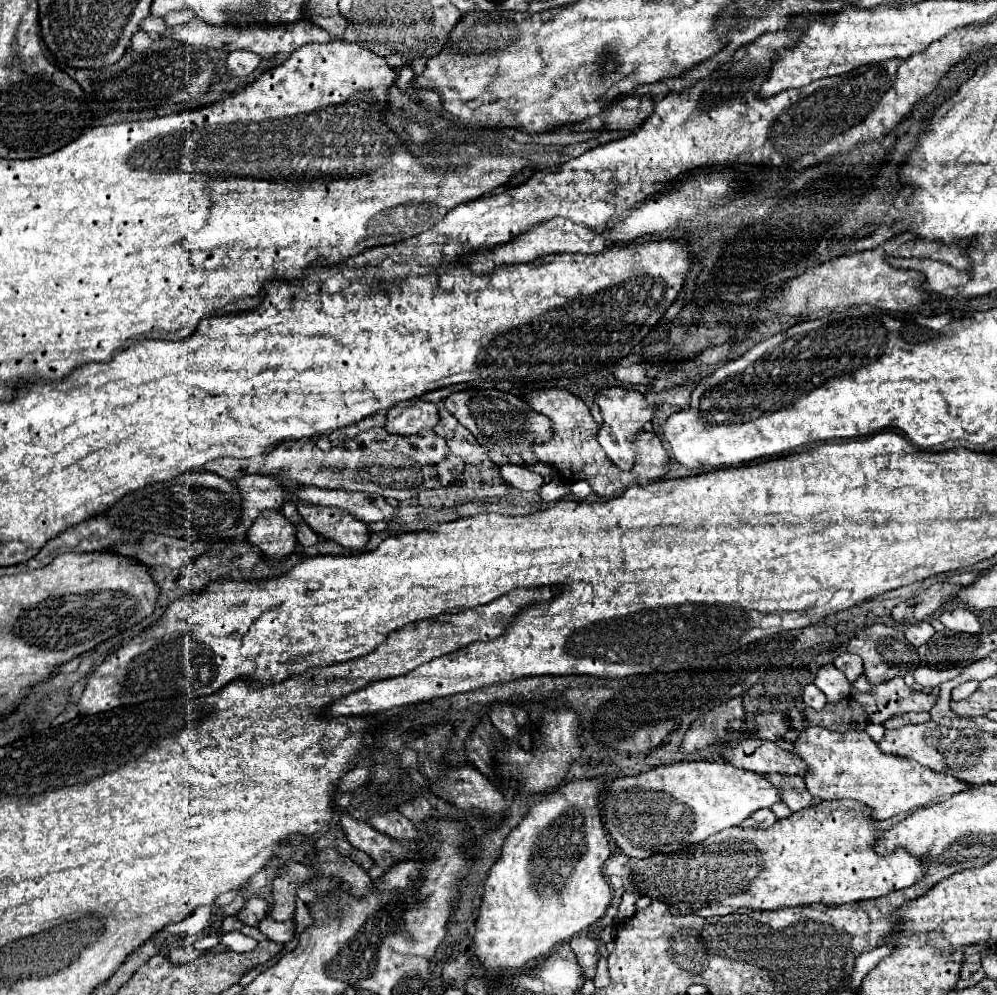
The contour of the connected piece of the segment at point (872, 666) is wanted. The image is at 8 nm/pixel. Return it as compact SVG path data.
M871 625L871 627L863 629L855 639L849 641L847 651L855 653L863 659L865 677L871 685L885 683L893 677L905 677L907 673L913 673L921 665L917 649L905 641L903 631L899 631L895 627L889 627L889 625Z

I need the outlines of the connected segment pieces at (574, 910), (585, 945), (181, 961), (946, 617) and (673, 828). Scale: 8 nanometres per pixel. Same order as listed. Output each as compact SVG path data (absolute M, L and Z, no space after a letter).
M579 779L561 785L557 791L545 793L505 839L501 857L495 861L485 879L477 933L471 947L479 963L489 973L499 969L519 971L531 959L549 955L555 945L565 943L579 931L597 925L597 921L605 915L613 899L613 891L603 875L603 863L613 855L613 849L599 813L601 787L601 779Z
M585 931L581 933L581 937L573 937L573 941L569 943L577 961L579 961L579 967L583 969L585 977L587 979L593 979L595 977L595 971L597 971L597 961L599 961L599 933L591 933L591 931Z
M177 947L171 949L169 953L169 961L173 961L175 965L189 965L193 963L193 959L197 959L201 953L197 949L187 949L187 947Z
M955 605L955 607L949 607L941 613L939 621L951 629L951 631L961 631L961 633L979 633L981 631L981 625L979 625L979 619L977 615L967 609L967 607L961 607L961 605Z
M679 761L663 767L655 767L635 777L619 777L601 797L603 819L615 845L629 857L647 859L657 853L673 853L687 845L699 843L727 827L741 825L751 813L771 807L781 801L779 789L775 789L763 775L737 769L725 761Z

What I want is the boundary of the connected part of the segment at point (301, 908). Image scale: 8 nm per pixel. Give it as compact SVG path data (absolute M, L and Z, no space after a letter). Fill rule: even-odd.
M297 901L297 911L295 911L295 923L297 923L297 931L305 931L307 927L313 925L313 917L307 909L307 905L303 901Z

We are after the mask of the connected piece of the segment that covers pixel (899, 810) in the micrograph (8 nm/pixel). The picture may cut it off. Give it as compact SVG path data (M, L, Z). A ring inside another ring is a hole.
M809 727L795 743L795 753L809 765L805 773L807 791L813 797L833 801L833 799L855 799L873 809L873 817L891 819L905 817L915 809L929 807L933 803L945 801L955 793L969 789L957 777L937 773L929 767L919 765L913 759L881 753L879 745L865 731L833 733L829 729Z

